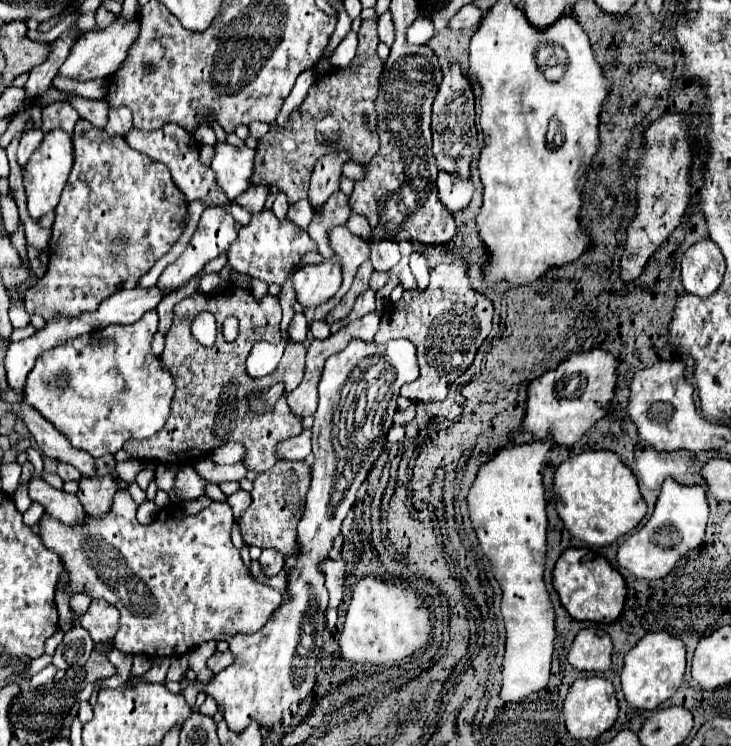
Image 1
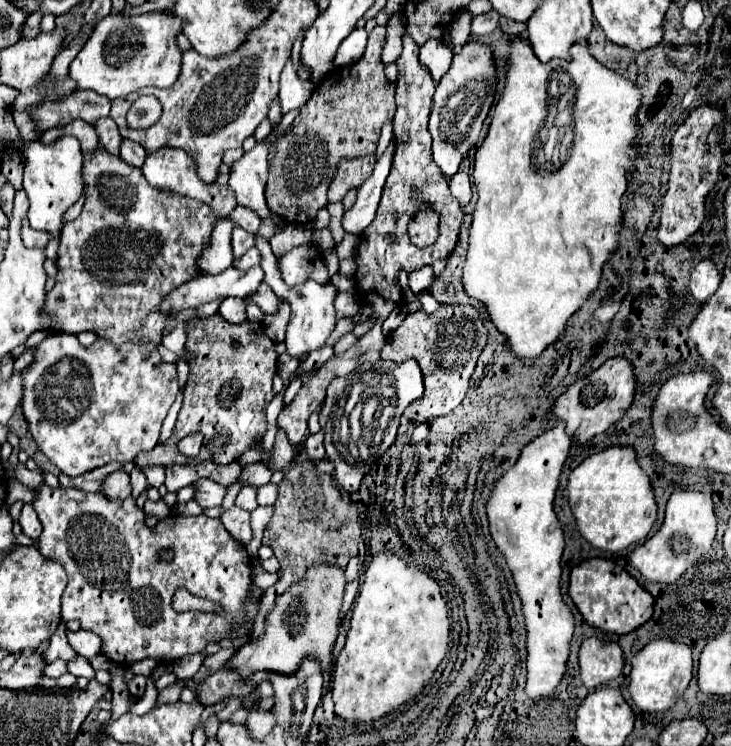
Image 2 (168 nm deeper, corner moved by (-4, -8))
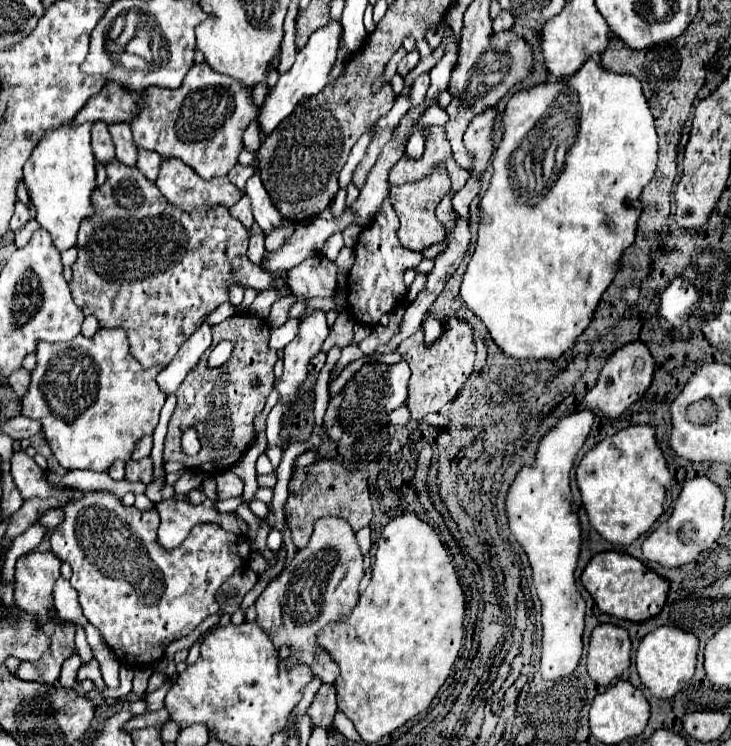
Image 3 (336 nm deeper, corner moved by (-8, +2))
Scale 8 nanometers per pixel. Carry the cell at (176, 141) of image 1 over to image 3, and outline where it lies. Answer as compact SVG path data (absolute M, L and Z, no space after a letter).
M168 158L162 160L162 168L160 168L160 176L156 180L156 186L160 188L160 192L166 196L166 200L182 210L196 210L200 206L234 206L238 198L242 198L242 192L238 188L234 188L234 184L230 184L228 178L218 178L218 180L202 180L198 174L194 174L194 170L190 166L186 166L182 160L176 158Z

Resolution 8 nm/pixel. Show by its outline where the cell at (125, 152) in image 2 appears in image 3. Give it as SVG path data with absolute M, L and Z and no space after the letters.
M140 148L140 152L138 152L138 170L140 170L148 180L156 182L160 162L162 162L162 158L160 158L156 152L142 150L142 148Z

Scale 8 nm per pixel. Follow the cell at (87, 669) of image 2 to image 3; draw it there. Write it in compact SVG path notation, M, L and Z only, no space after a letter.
M92 660L90 664L86 664L86 666L82 666L82 668L78 670L78 682L86 680L86 678L94 680L98 688L100 688L100 686L104 686L104 682L102 682L102 676L100 676L100 668L98 668L98 662L96 662L96 660Z

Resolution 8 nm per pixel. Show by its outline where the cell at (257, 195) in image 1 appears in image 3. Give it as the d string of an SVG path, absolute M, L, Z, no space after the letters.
M242 196L232 208L230 208L230 214L234 218L238 218L246 228L250 228L254 224L254 216L252 216L252 210L250 210L250 198L248 196Z

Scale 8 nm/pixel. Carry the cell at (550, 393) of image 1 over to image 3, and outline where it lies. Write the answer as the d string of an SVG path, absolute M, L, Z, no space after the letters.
M642 342L626 344L606 360L596 386L584 398L584 408L596 410L598 414L606 414L608 418L616 418L632 402L640 400L646 394L646 390L652 382L652 374L654 374L654 358L652 358L650 350L646 348L646 344L642 344Z

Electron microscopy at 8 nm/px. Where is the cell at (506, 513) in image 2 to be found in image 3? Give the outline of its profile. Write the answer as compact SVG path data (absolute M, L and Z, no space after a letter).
M582 410L562 418L542 440L536 454L536 466L524 466L506 496L506 514L510 530L526 550L534 572L534 586L542 602L542 662L540 670L546 680L558 680L572 674L582 656L582 632L586 602L576 588L574 570L578 564L582 530L578 514L572 512L570 470L578 450L584 446L594 412Z

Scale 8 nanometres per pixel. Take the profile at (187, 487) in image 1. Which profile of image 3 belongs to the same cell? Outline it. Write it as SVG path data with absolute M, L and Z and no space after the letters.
M226 470L226 472L218 474L216 482L218 482L218 496L220 496L220 500L236 498L244 490L244 482L232 470Z

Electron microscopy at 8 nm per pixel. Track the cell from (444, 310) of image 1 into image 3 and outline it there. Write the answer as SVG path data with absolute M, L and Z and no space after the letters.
M450 318L448 330L442 332L442 336L432 348L426 348L422 340L414 340L414 344L408 344L406 340L398 346L398 352L402 354L402 358L406 358L412 370L410 396L406 400L406 406L412 412L412 420L422 420L426 414L440 412L440 408L448 404L460 392L468 376L472 374L472 366L474 366L476 346L474 346L472 336L474 332L466 322L458 318Z

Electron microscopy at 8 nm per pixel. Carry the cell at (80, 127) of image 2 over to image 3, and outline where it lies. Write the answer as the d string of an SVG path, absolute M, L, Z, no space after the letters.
M96 122L92 128L92 148L94 148L94 156L98 162L108 164L114 160L114 142L104 122Z

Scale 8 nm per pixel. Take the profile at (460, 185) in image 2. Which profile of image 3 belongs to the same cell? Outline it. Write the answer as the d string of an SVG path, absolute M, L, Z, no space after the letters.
M488 108L488 112L478 114L466 134L464 134L464 146L468 152L472 152L476 156L474 166L470 170L470 174L482 174L488 166L488 160L494 152L494 120L498 116L498 108Z

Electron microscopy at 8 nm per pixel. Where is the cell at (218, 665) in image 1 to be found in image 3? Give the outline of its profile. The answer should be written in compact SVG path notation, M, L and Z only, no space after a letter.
M324 516L314 524L312 538L306 548L296 552L292 562L266 586L256 600L256 622L266 628L266 634L276 648L284 644L292 648L288 668L294 664L308 664L324 684L334 684L338 678L338 664L322 652L316 644L316 634L332 620L348 616L358 602L358 584L364 576L364 556L356 542L350 524L338 516Z

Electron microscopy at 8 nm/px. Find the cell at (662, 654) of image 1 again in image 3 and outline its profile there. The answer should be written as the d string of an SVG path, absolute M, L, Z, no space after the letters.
M660 626L654 632L646 634L636 650L636 668L642 684L658 698L676 696L696 670L696 654L698 654L698 638L692 632L682 632L680 628Z

